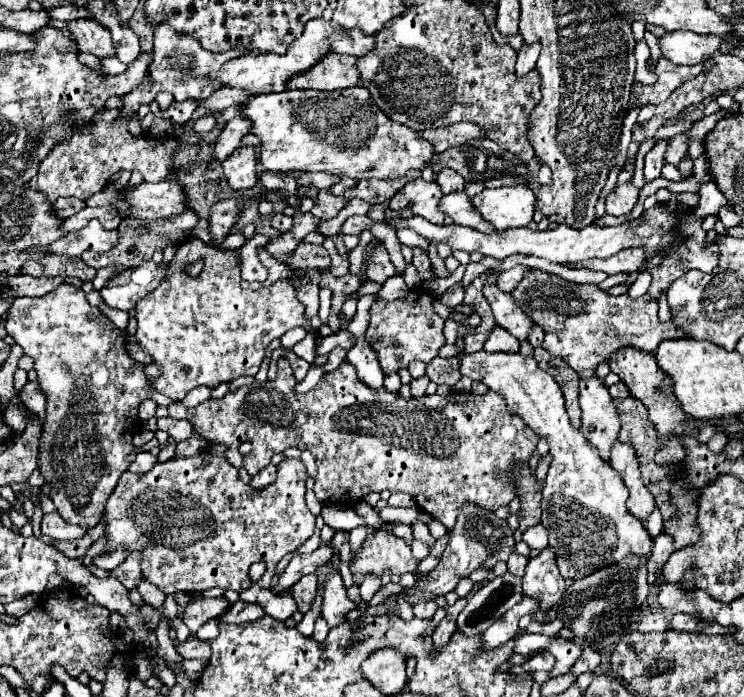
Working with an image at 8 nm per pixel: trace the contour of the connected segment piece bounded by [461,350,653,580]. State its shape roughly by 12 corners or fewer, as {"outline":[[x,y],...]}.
{"outline":[[467,354],[553,456],[541,524],[579,580],[651,536],[615,468],[571,426],[551,374],[521,354]]}

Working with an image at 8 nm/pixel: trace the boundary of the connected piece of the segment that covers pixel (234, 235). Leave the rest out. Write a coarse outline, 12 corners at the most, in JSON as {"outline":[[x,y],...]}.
{"outline":[[235,230],[225,238],[221,248],[241,248],[247,238]]}

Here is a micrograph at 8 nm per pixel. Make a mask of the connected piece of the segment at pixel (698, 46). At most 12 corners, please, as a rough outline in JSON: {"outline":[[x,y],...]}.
{"outline":[[689,32],[659,38],[673,64],[703,64],[715,54],[719,38]]}

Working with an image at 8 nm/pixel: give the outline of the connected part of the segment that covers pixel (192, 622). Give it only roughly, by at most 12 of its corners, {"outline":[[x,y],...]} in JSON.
{"outline":[[225,598],[193,600],[183,616],[191,632],[227,612]]}

